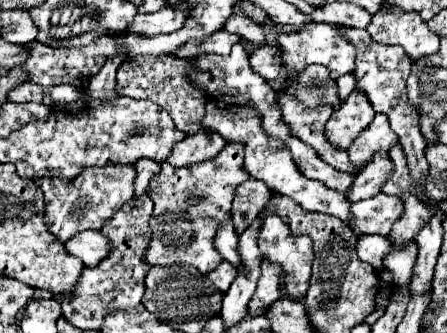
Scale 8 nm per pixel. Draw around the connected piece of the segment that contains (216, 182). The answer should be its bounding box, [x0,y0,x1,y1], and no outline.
[143,144,249,274]

